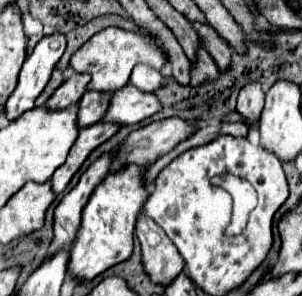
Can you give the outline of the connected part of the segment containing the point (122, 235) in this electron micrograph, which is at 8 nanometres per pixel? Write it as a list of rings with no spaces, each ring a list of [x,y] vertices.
[[[127,166],[123,170],[111,172],[105,180],[93,190],[89,202],[83,208],[81,226],[77,230],[77,238],[69,250],[67,272],[77,280],[93,280],[107,268],[125,262],[133,252],[133,228],[135,220],[141,212],[141,206],[147,198],[147,188],[143,186],[143,170],[141,166]]]

